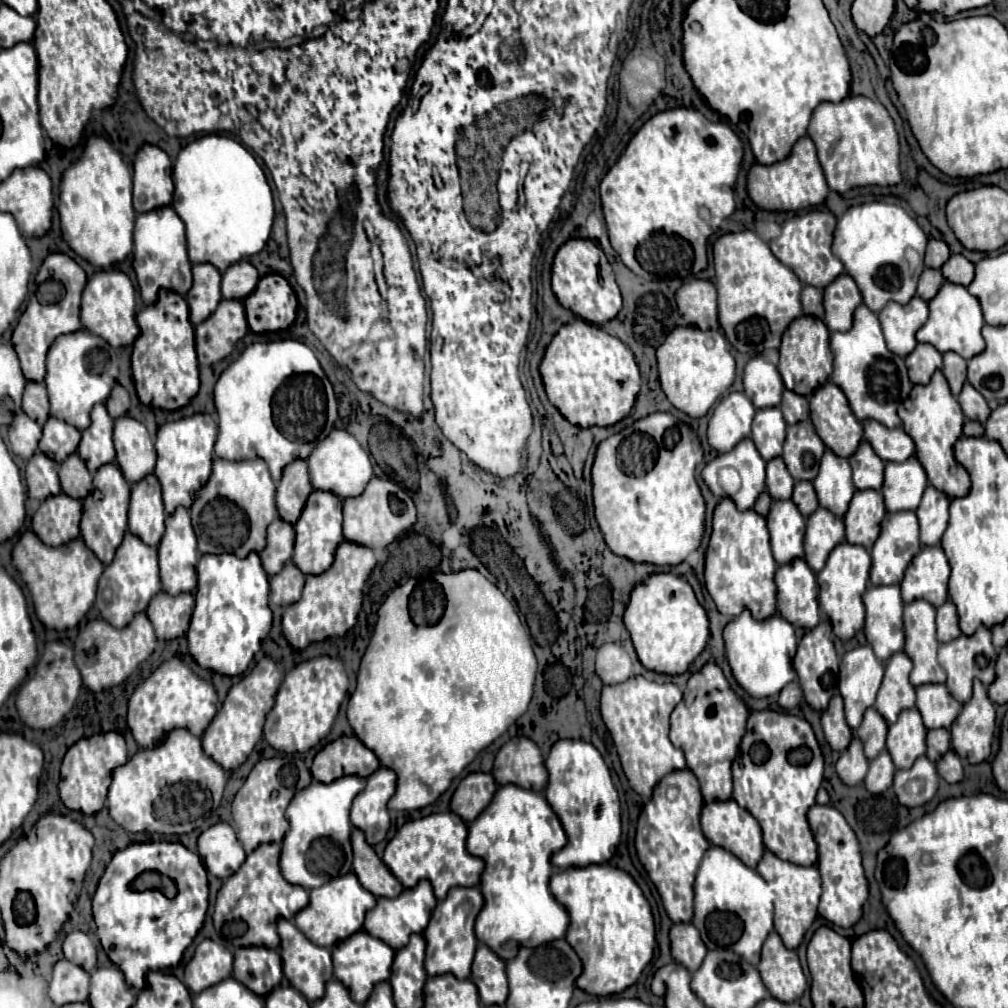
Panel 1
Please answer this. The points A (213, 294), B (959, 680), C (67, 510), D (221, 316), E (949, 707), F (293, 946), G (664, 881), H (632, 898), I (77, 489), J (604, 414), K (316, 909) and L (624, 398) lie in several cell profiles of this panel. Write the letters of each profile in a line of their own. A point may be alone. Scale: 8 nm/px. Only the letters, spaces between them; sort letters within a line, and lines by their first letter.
A
B
C
D
E
F
G
H
I
J L
K

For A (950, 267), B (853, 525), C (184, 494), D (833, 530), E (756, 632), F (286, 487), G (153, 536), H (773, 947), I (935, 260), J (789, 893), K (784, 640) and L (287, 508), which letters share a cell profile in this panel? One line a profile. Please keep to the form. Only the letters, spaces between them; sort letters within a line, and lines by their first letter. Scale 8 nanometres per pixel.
A
B
C
D
E K
F L
G
H
I
J

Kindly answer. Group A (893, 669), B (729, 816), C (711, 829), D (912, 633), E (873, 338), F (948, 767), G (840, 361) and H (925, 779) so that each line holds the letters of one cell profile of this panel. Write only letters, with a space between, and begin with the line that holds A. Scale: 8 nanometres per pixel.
A
B C
D
E G
F
H

